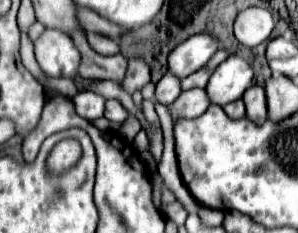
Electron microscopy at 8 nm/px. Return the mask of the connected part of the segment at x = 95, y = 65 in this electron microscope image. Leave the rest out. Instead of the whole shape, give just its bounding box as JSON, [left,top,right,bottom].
[72,32,128,84]

